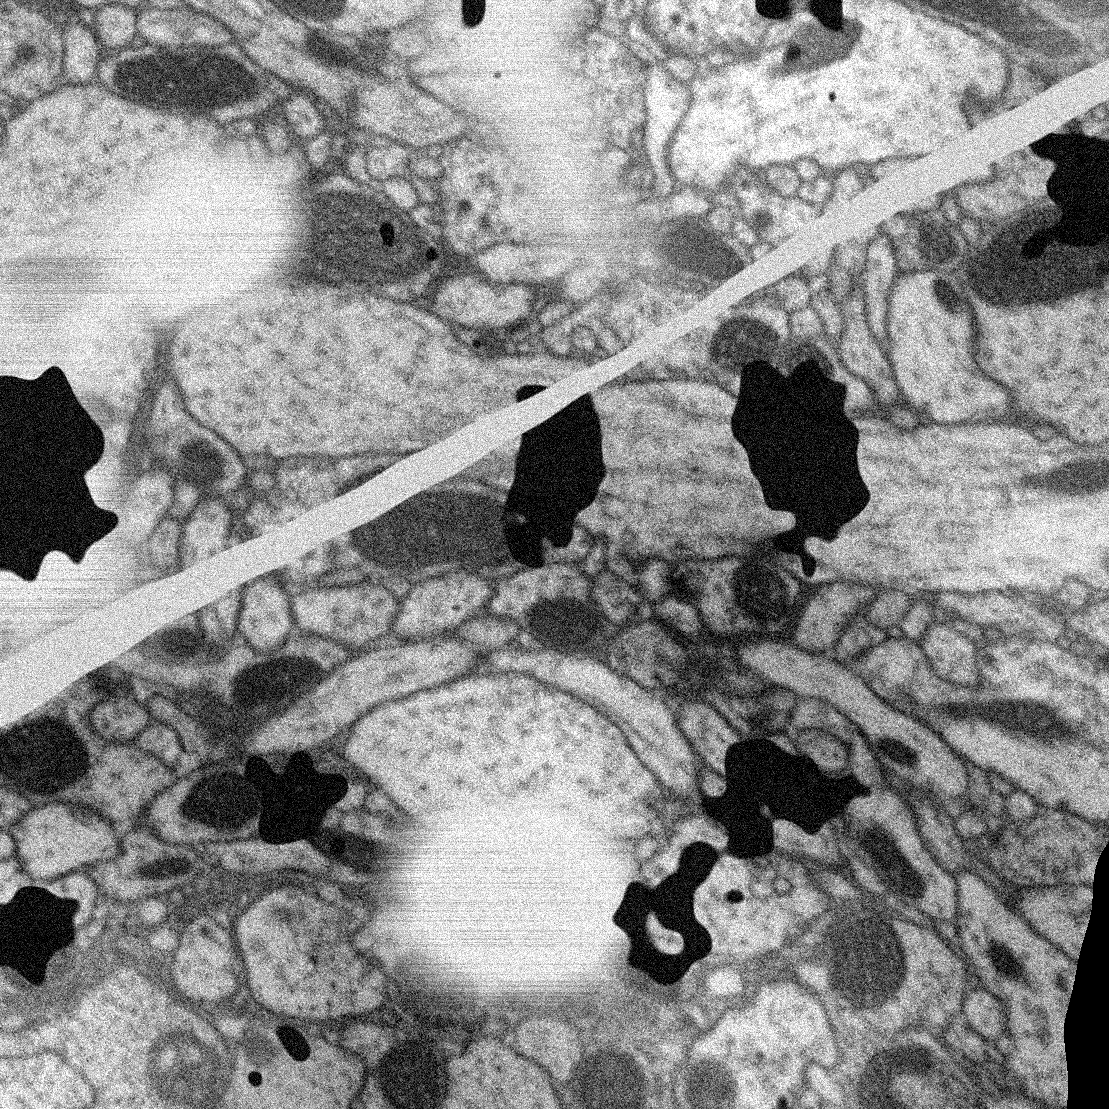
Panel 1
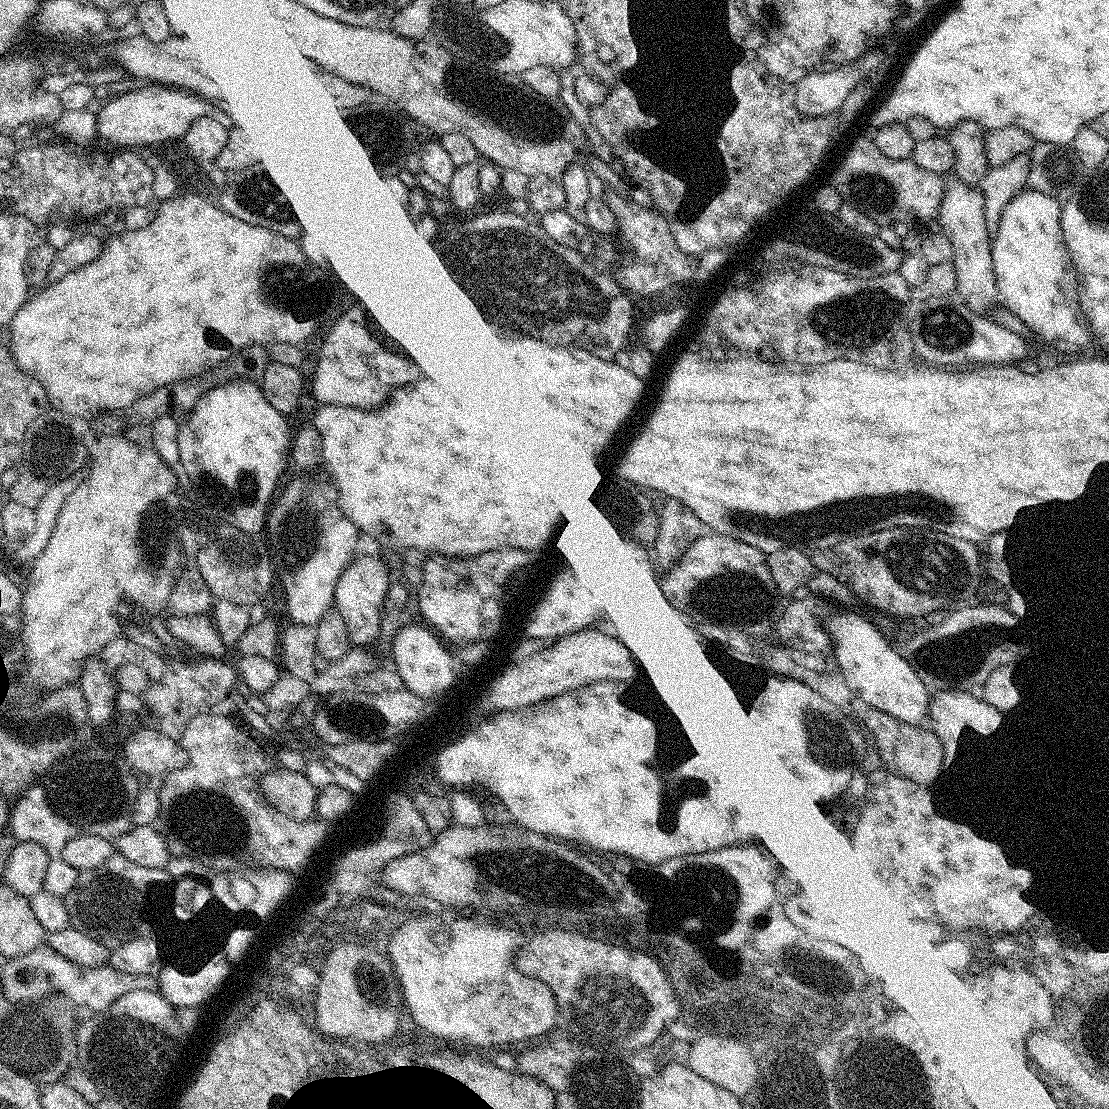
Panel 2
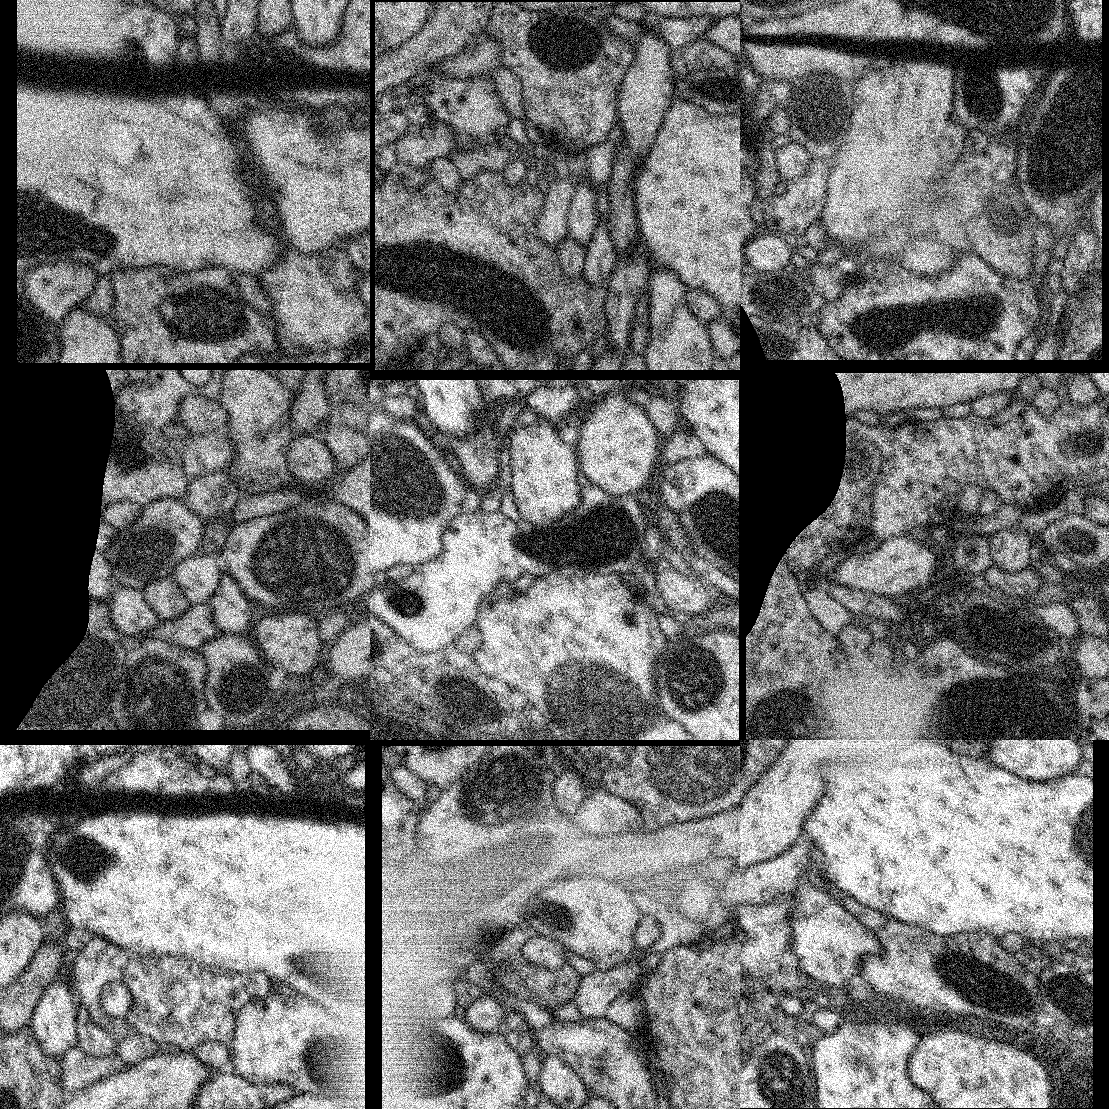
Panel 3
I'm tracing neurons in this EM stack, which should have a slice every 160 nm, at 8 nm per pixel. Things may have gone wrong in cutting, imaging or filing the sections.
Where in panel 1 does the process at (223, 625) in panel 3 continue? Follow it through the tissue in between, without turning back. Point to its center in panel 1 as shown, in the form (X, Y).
(3, 890)

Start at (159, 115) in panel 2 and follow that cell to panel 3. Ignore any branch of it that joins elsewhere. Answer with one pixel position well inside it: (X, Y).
(901, 566)

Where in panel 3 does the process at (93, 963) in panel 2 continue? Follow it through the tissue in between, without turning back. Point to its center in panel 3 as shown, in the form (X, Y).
(128, 610)

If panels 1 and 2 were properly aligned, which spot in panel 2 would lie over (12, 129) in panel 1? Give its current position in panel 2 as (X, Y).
(123, 252)

